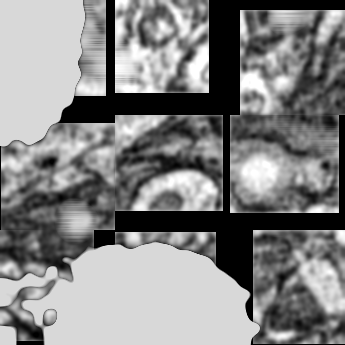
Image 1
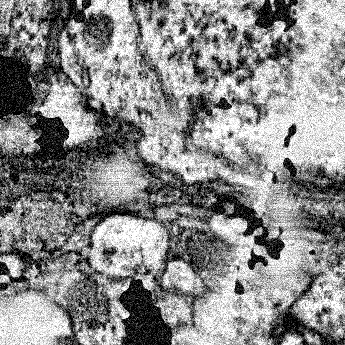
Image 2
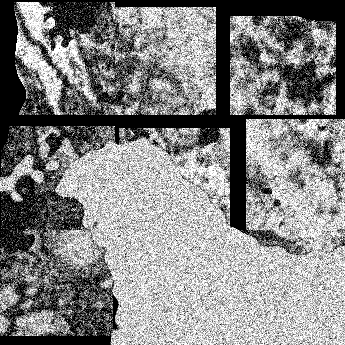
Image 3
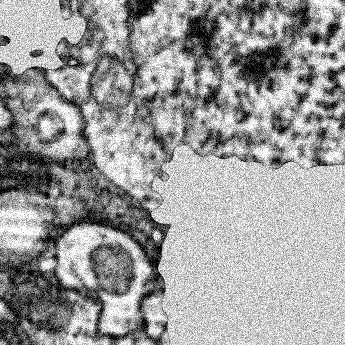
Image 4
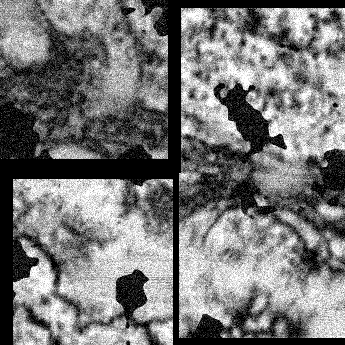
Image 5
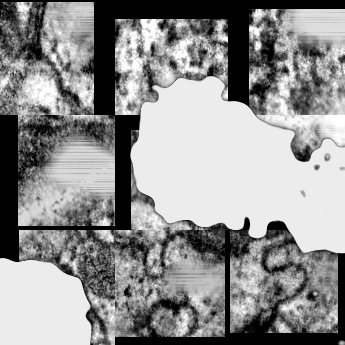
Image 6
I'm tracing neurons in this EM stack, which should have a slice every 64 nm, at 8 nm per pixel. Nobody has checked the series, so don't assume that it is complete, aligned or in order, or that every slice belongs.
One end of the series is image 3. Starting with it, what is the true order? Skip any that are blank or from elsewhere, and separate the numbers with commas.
3, 4, 1, 6, 2, 5

